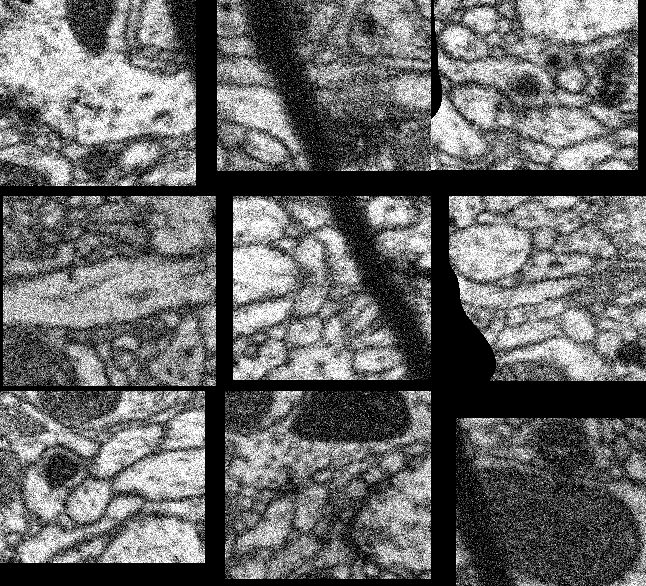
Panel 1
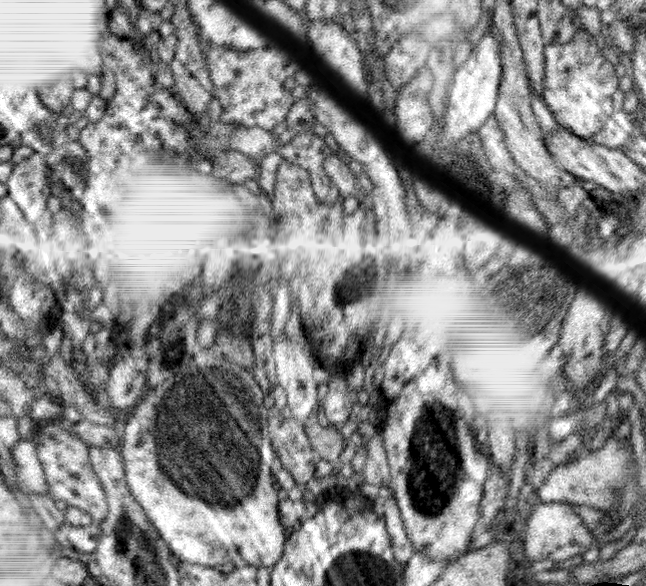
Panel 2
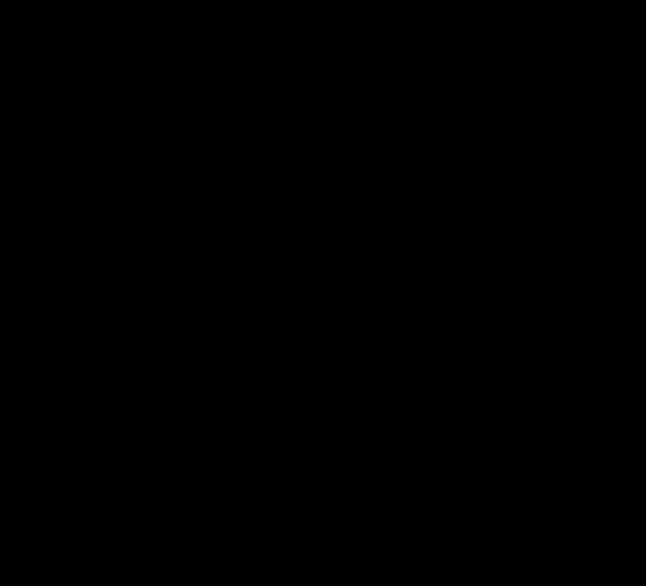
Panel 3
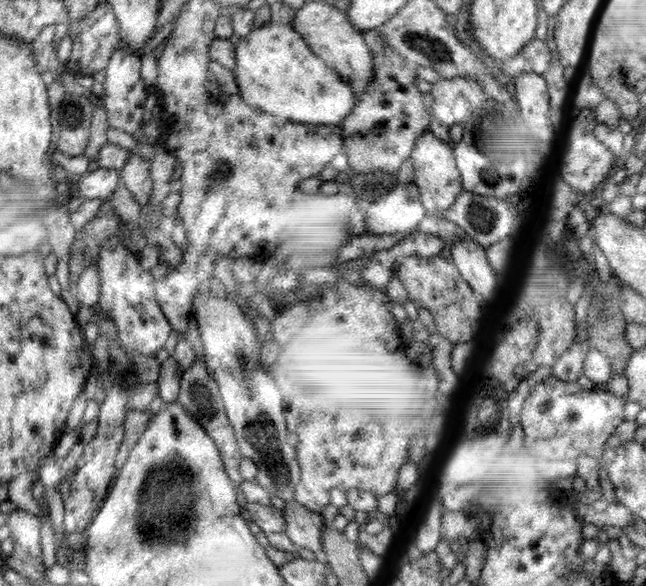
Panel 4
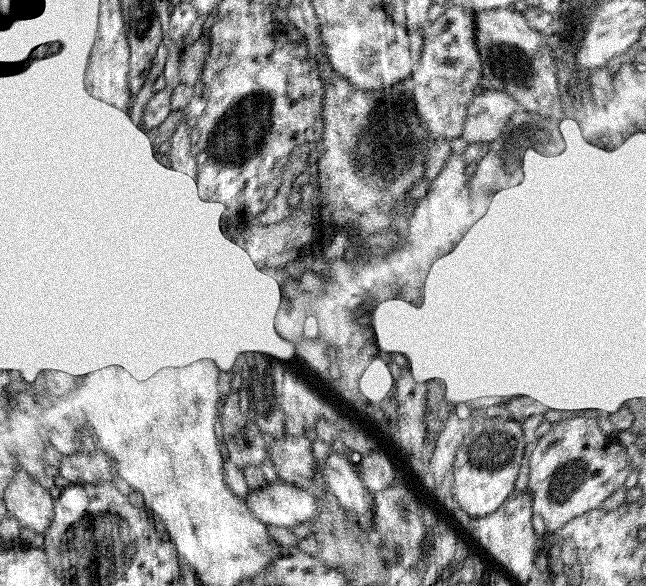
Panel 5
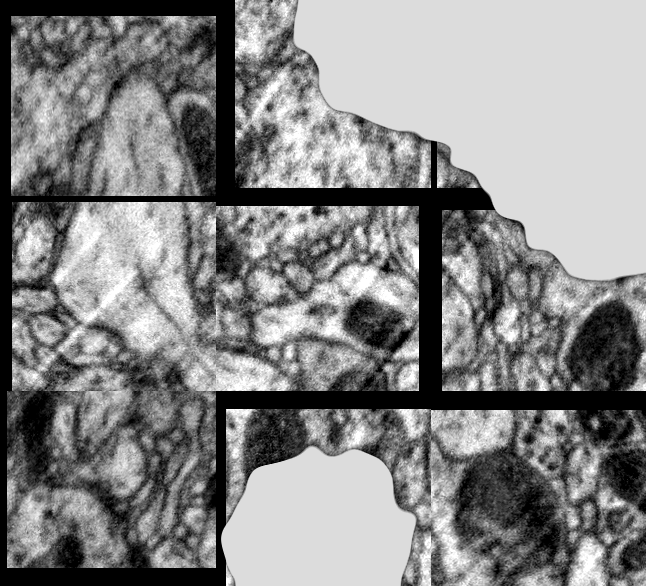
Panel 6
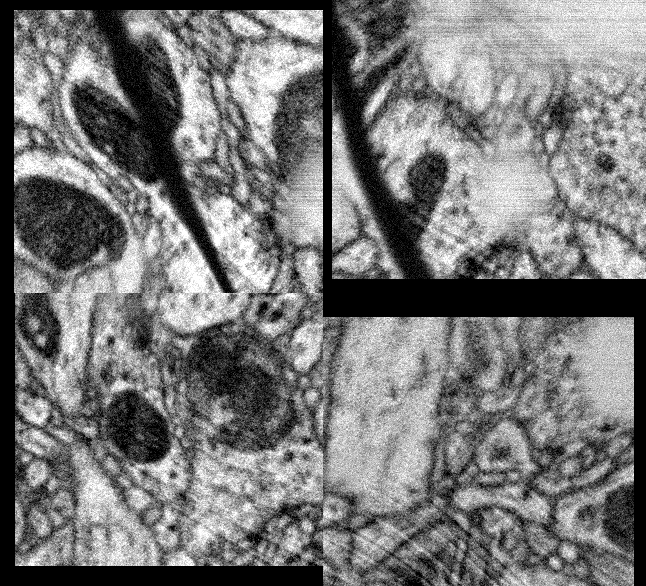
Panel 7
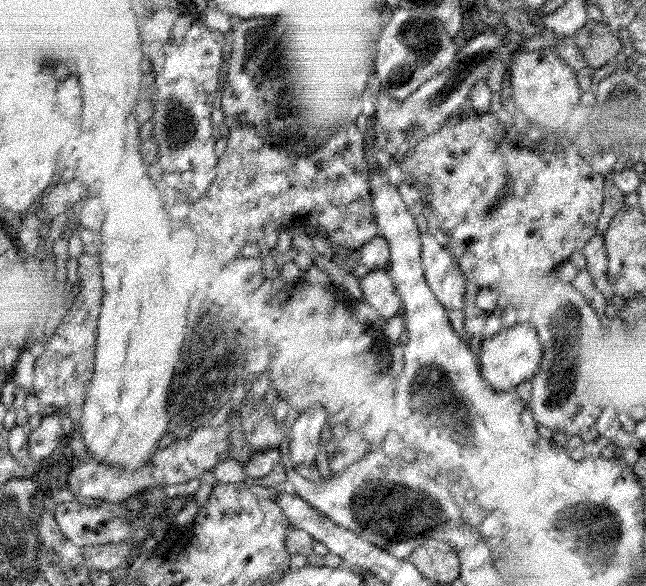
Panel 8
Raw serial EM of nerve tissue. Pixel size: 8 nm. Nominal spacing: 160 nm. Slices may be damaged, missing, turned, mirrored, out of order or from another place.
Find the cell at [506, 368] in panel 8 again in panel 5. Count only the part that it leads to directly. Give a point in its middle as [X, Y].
[485, 474]

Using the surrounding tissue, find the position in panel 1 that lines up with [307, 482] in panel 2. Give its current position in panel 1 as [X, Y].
[350, 559]

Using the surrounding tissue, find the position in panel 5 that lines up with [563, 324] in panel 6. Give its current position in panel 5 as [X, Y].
[217, 101]

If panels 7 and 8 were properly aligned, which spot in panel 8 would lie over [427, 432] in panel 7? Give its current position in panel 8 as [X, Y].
[166, 426]

